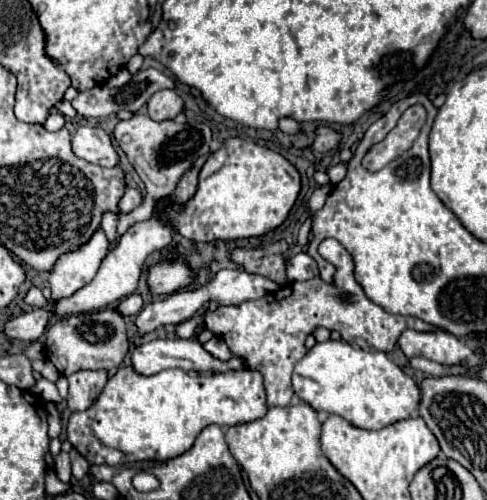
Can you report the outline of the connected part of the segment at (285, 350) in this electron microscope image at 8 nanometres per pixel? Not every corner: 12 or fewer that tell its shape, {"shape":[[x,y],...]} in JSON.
{"shape":[[342,247],[332,283],[312,277],[218,307],[204,327],[262,373],[268,407],[294,395],[318,327],[390,353],[406,329],[354,281]]}

